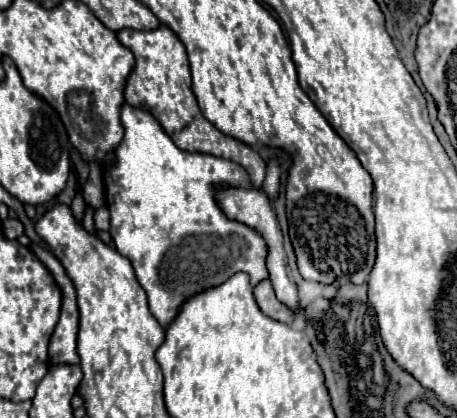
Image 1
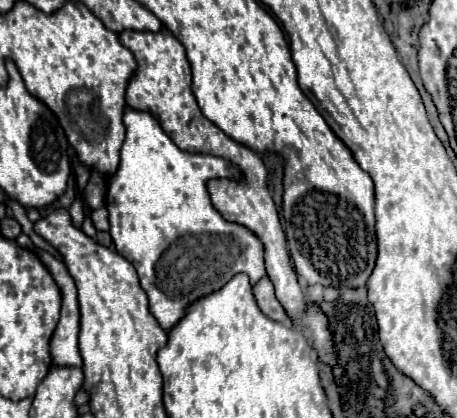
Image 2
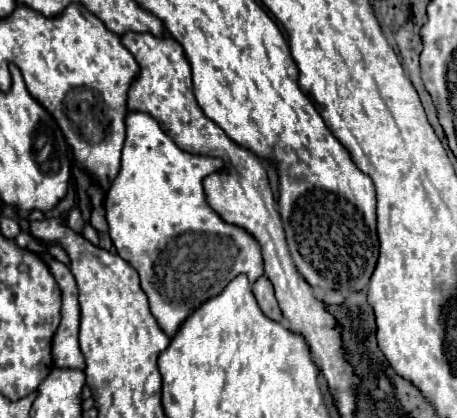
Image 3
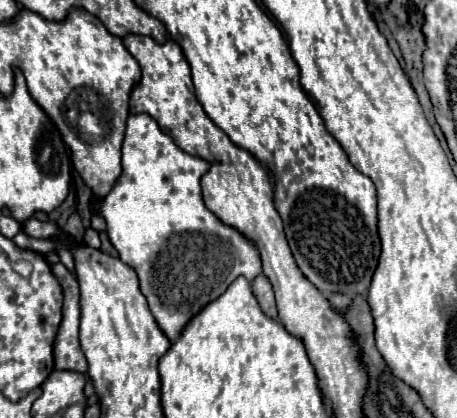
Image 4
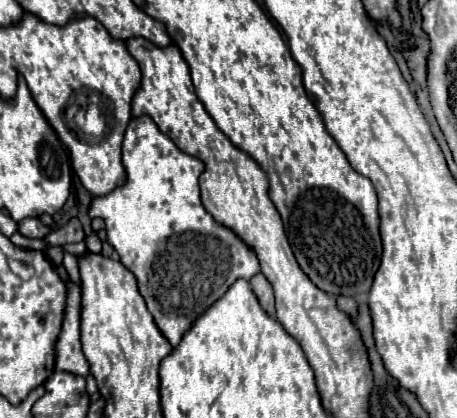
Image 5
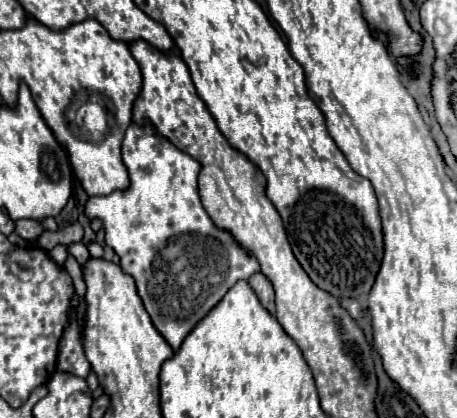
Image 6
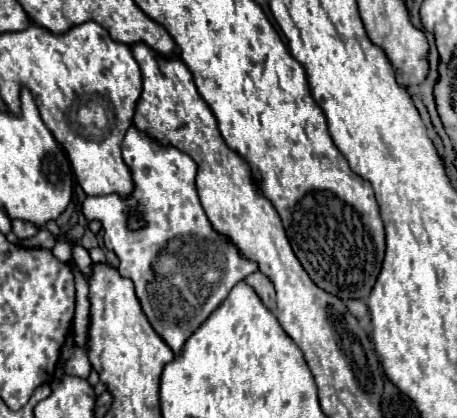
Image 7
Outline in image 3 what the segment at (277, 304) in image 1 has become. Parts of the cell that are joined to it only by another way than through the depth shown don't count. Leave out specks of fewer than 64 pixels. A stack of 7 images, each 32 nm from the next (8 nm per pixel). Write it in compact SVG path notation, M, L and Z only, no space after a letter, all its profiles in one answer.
M260 276L260 278L254 282L254 298L256 298L260 310L262 310L268 318L272 318L272 320L276 320L276 322L286 322L284 316L282 316L282 312L280 312L280 306L278 306L278 302L276 302L276 298L274 298L272 282L270 282L266 276Z

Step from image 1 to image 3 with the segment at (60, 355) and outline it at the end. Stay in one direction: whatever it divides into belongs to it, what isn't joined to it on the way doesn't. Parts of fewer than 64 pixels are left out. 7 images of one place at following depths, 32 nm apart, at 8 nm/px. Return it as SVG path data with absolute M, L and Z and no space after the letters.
M42 252L40 258L50 268L62 290L62 320L52 338L52 358L58 368L78 368L84 370L84 356L78 344L78 324L80 324L80 306L78 306L78 286L68 266L54 260L48 252Z

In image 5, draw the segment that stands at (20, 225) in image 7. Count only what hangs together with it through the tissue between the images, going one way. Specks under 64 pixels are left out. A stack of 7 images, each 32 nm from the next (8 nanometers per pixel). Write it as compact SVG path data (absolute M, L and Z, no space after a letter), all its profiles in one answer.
M26 218L18 226L20 226L18 232L24 234L24 236L28 236L28 238L44 238L46 234L52 232L52 228L50 226L44 226L38 218Z

